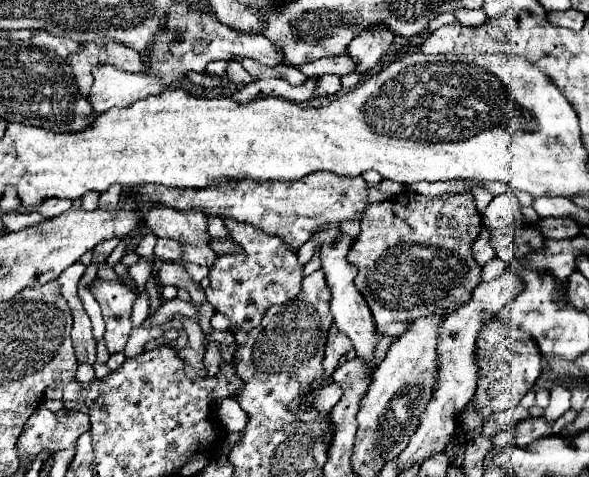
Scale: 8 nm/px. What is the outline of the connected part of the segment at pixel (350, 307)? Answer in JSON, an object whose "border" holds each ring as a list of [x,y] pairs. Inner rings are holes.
{"border":[[[342,235],[340,237],[340,245],[322,245],[320,247],[320,259],[322,259],[322,271],[326,273],[326,283],[332,291],[332,299],[330,299],[330,309],[334,315],[334,325],[352,339],[356,357],[360,361],[364,361],[366,365],[374,365],[376,361],[376,345],[378,345],[378,335],[374,329],[374,317],[366,305],[366,301],[362,299],[362,295],[358,293],[358,289],[354,287],[354,277],[356,277],[356,269],[352,265],[348,265],[346,261],[346,253],[352,245],[352,237]]]}

